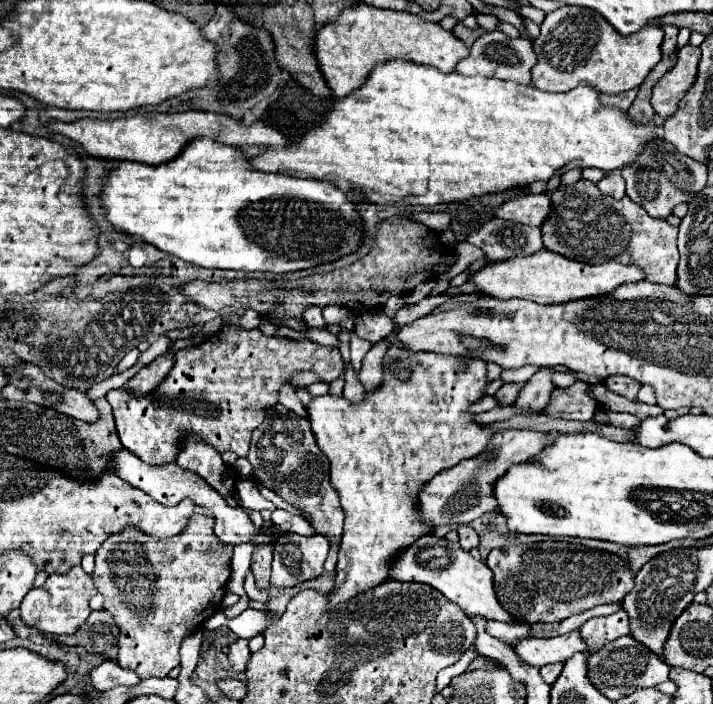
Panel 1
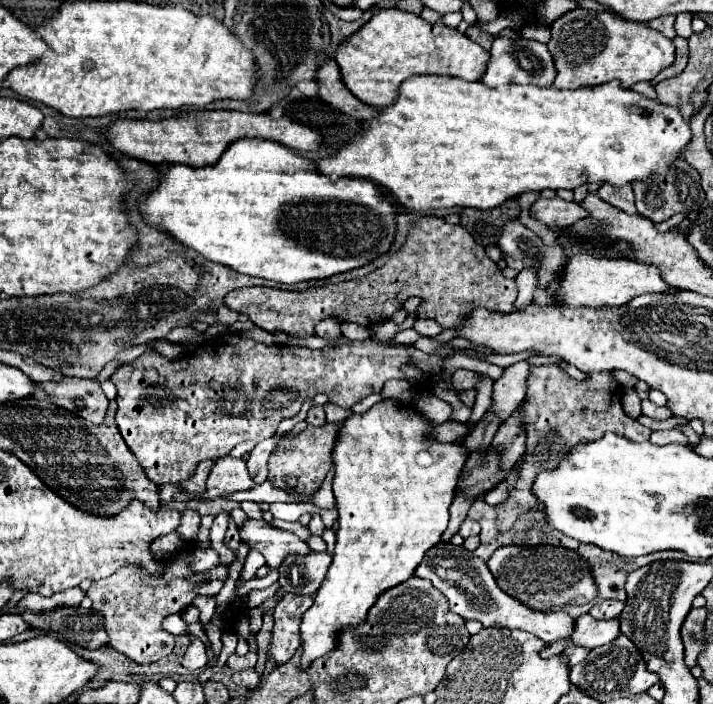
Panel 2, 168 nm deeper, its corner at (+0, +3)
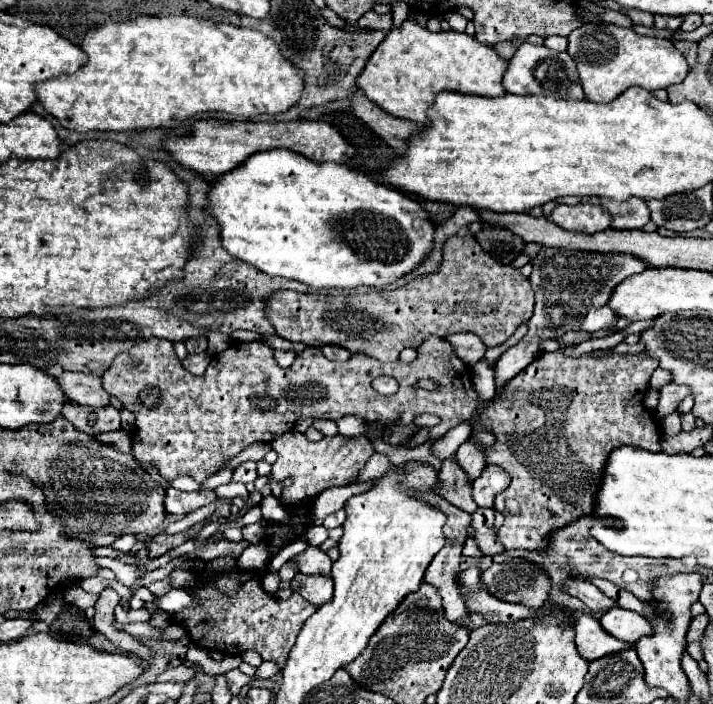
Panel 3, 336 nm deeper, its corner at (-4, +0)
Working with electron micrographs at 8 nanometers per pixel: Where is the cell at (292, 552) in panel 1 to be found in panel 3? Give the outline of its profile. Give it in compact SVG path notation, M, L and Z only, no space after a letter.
M297 572L291 580L291 590L301 594L305 600L321 606L333 596L333 578L321 574L301 574Z

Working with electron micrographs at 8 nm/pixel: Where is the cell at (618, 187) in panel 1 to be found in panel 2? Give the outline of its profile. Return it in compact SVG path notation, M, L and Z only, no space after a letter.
M605 183L605 185L599 187L597 195L599 195L605 203L609 203L609 205L613 205L613 207L625 211L625 213L637 213L637 209L635 209L635 197L633 197L631 185L613 187L613 185Z

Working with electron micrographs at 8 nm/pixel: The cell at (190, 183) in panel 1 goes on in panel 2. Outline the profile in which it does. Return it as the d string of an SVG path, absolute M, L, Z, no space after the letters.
M265 139L235 141L221 155L217 165L199 169L189 165L163 165L159 187L141 199L139 209L147 223L161 227L173 239L195 249L209 261L227 265L243 275L287 285L327 279L363 267L387 253L397 233L397 205L379 185L353 177L331 181L317 171L315 161Z

